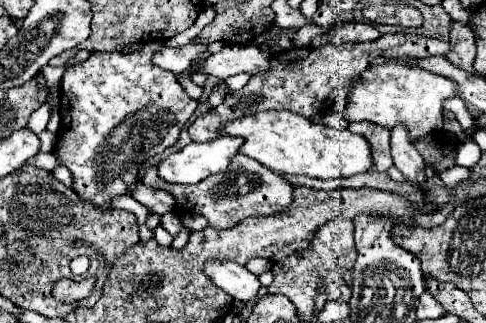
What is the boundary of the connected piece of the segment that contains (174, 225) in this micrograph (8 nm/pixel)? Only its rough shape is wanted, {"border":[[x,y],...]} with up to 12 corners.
{"border":[[175,212],[161,216],[159,222],[173,236],[179,234],[181,220]]}

